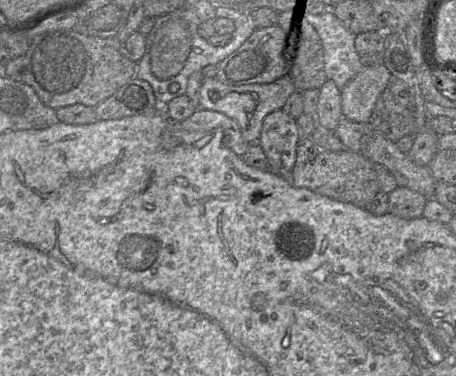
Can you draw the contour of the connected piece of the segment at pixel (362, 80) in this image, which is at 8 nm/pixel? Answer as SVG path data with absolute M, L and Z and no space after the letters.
M365 65L341 89L343 118L358 123L369 123L379 96L386 90L392 75L386 66Z

